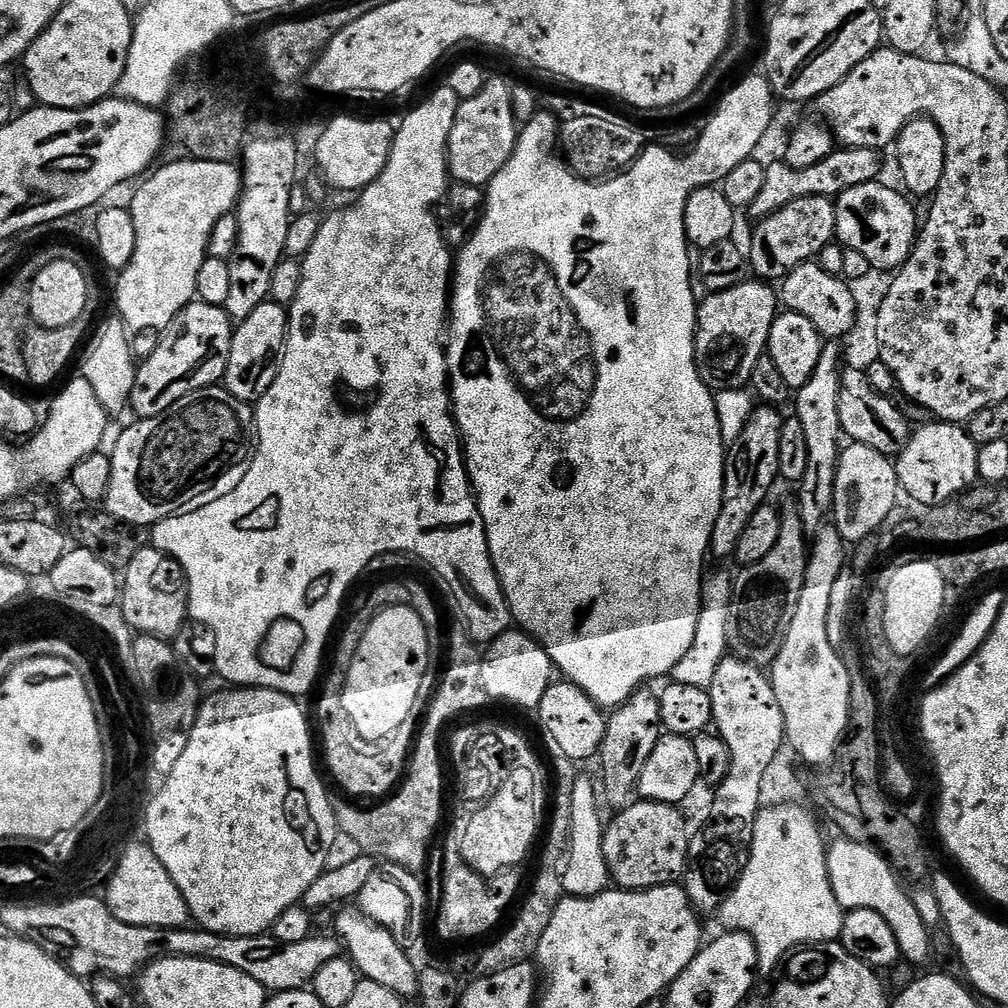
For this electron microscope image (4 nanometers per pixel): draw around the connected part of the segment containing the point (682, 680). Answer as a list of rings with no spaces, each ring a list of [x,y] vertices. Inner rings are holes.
[[[726,570],[712,571],[705,577],[701,588],[701,609],[698,630],[691,637],[686,656],[675,668],[672,678],[675,683],[711,687],[717,676],[717,668],[728,655],[730,648],[728,642],[734,624],[734,609],[732,607],[732,592],[735,579],[733,573]]]

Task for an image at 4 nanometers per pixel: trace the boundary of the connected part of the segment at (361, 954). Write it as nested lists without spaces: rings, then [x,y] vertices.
[[[348,907],[352,908],[337,914],[334,932],[346,945],[347,955],[360,969],[361,977],[378,982],[378,986],[386,986],[386,990],[395,992],[401,998],[415,997],[420,990],[420,977],[418,969],[411,964],[411,958],[404,945],[392,933],[365,916],[359,907]]]

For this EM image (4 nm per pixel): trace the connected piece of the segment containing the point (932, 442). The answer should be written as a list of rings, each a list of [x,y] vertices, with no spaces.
[[[931,422],[917,427],[895,461],[896,479],[909,501],[935,506],[945,504],[977,483],[978,445],[961,425]]]

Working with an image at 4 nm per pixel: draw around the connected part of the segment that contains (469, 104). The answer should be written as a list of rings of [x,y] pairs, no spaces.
[[[489,79],[474,98],[460,101],[454,130],[448,143],[448,170],[453,181],[483,189],[510,162],[518,135],[518,121],[512,105],[511,83]]]

